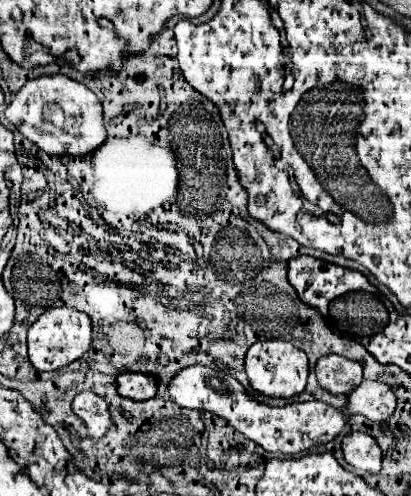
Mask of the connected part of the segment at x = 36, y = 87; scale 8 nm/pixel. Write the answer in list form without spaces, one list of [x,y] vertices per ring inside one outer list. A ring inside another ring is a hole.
[[[63,74],[41,76],[29,80],[11,100],[5,110],[5,118],[33,144],[37,144],[47,154],[71,154],[71,156],[85,156],[91,154],[99,144],[105,142],[107,134],[103,128],[103,108],[99,98],[85,86],[79,84]],[[57,108],[63,112],[63,118],[47,118]]]

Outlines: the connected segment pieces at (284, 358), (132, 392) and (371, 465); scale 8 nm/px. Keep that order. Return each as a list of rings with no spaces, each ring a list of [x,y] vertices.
[[[255,342],[245,354],[245,372],[251,388],[269,398],[293,398],[307,384],[307,356],[289,342]]]
[[[125,372],[117,376],[119,394],[131,400],[149,400],[157,392],[157,380],[147,374],[133,374]]]
[[[355,431],[342,440],[344,459],[357,470],[379,472],[381,470],[381,448],[367,432]]]

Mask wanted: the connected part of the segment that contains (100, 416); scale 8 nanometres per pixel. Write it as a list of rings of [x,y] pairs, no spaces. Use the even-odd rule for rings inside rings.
[[[79,392],[73,398],[73,412],[87,424],[89,436],[99,440],[111,426],[111,416],[103,398],[93,392]]]

